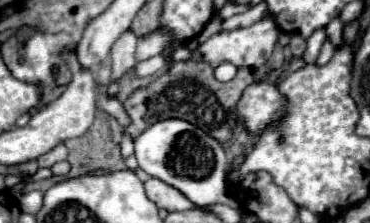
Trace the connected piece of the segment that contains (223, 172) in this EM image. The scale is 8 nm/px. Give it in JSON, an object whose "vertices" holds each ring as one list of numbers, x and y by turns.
{"vertices":[[165,119,147,127,135,139,135,157,145,173,179,189,195,205,225,203,239,207,239,201,227,189,227,157,223,145,189,121]]}

